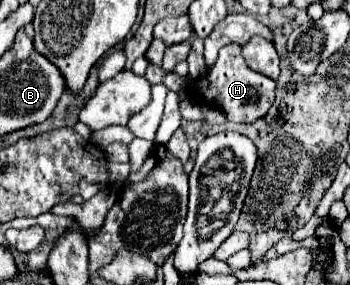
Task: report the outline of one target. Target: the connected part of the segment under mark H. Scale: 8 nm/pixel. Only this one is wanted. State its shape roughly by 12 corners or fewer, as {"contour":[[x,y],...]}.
{"contour":[[225,45],[201,81],[199,101],[231,123],[257,121],[275,81],[251,71],[239,45]]}

